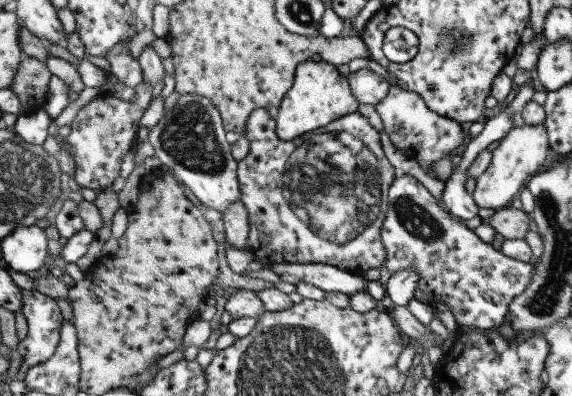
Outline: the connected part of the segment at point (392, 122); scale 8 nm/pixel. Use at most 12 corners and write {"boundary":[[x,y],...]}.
{"boundary":[[389,84],[373,106],[392,146],[432,179],[463,145],[460,122]]}

